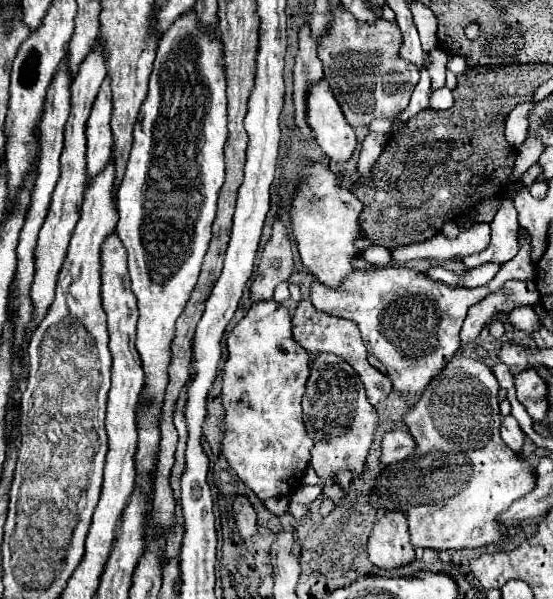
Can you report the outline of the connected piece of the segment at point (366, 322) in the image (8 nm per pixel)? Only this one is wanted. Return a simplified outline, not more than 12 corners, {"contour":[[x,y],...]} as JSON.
{"contour":[[531,236],[489,285],[449,287],[383,267],[339,289],[317,311],[351,319],[367,361],[419,395],[459,349],[471,305],[535,278]]}

